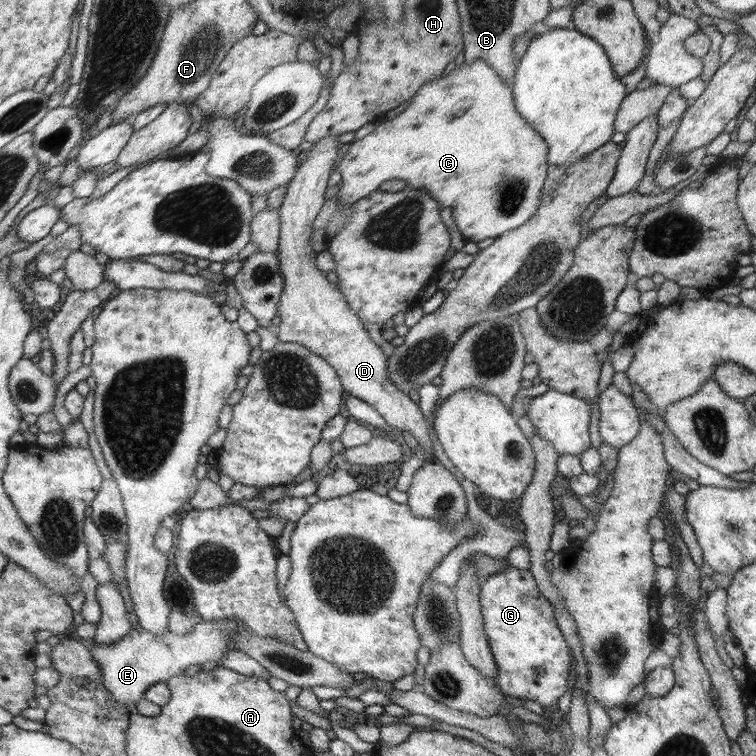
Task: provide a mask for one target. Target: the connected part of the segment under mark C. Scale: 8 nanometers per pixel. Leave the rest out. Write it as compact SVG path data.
M475 61L470 65L461 64L445 75L439 76L430 82L427 82L411 98L410 106L392 120L378 121L376 129L368 134L365 138L354 140L351 143L349 154L345 160L337 166L338 172L342 176L342 187L339 190L339 204L356 204L361 198L368 197L370 193L379 190L379 186L387 180L403 180L407 182L408 187L421 189L423 192L430 192L432 198L437 198L438 202L446 208L451 208L455 224L460 230L466 241L480 242L486 238L498 238L501 234L521 228L526 222L530 221L537 214L539 206L542 205L542 192L545 188L545 181L549 172L549 145L537 134L534 128L522 118L521 113L517 110L517 105L513 101L513 87L505 85L505 79L500 77L490 64L484 61Z

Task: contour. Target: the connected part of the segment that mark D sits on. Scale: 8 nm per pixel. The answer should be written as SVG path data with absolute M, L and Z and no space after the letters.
M326 137L307 151L307 160L298 166L278 208L281 227L276 255L285 290L277 302L277 316L281 320L277 338L280 343L294 342L305 346L326 359L326 362L337 369L337 374L345 383L345 389L352 396L373 406L390 426L399 431L410 432L424 449L426 458L435 457L430 437L431 427L420 411L420 405L389 381L386 354L372 342L364 324L360 322L361 318L346 304L342 291L336 290L316 266L316 254L312 250L312 224L316 220L316 214L320 214L320 208L324 206L330 170L338 158L340 142L337 138Z

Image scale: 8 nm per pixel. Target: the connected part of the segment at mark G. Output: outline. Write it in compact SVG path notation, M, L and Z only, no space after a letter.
M508 566L480 585L483 625L499 672L501 692L534 700L544 708L556 704L568 692L570 648L557 625L556 611L538 590L532 571Z

